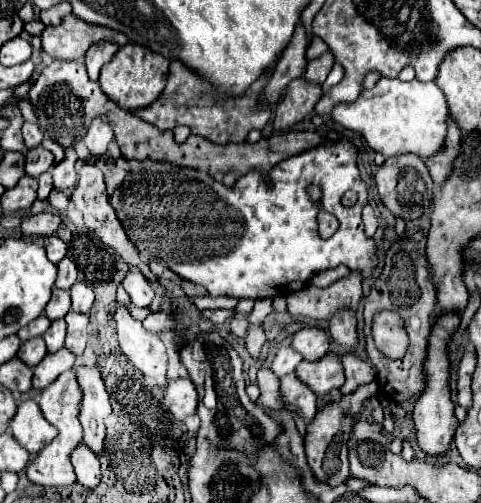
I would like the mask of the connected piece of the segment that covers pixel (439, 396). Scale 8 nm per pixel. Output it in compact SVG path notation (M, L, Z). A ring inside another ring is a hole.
M448 313L438 317L438 321L434 323L432 335L430 335L430 345L428 345L428 357L426 357L426 389L424 393L418 397L416 405L414 405L414 425L416 425L416 441L418 447L432 455L432 457L440 457L444 453L450 451L450 443L454 437L454 431L458 427L458 419L454 417L454 403L450 399L450 389L448 389L448 341L452 337L454 331L458 331L460 319L456 313Z

